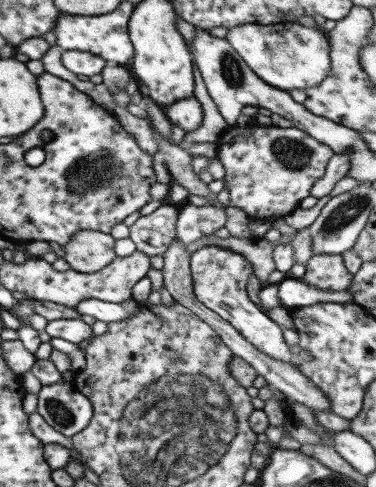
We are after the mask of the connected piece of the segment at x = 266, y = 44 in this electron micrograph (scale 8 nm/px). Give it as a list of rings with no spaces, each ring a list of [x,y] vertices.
[[[297,22],[240,25],[228,30],[226,41],[265,84],[282,91],[314,88],[323,82],[331,70],[330,42],[326,33],[322,29],[306,28]]]

